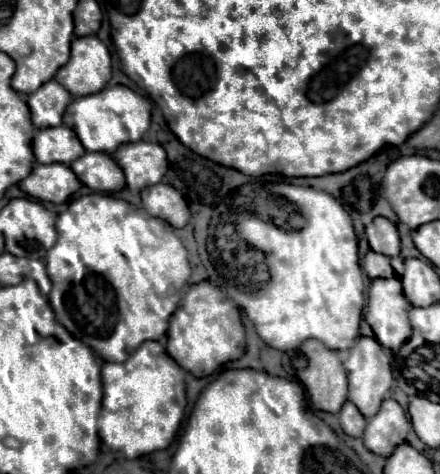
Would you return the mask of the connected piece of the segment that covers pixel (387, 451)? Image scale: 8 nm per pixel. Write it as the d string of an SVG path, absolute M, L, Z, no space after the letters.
M386 399L382 401L376 417L372 417L368 423L368 437L364 429L364 445L372 453L388 457L398 445L406 441L408 429L410 423L404 409L394 399Z

